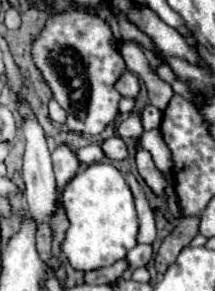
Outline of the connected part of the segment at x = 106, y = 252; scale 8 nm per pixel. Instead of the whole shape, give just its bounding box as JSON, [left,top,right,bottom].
[61,162,139,272]

